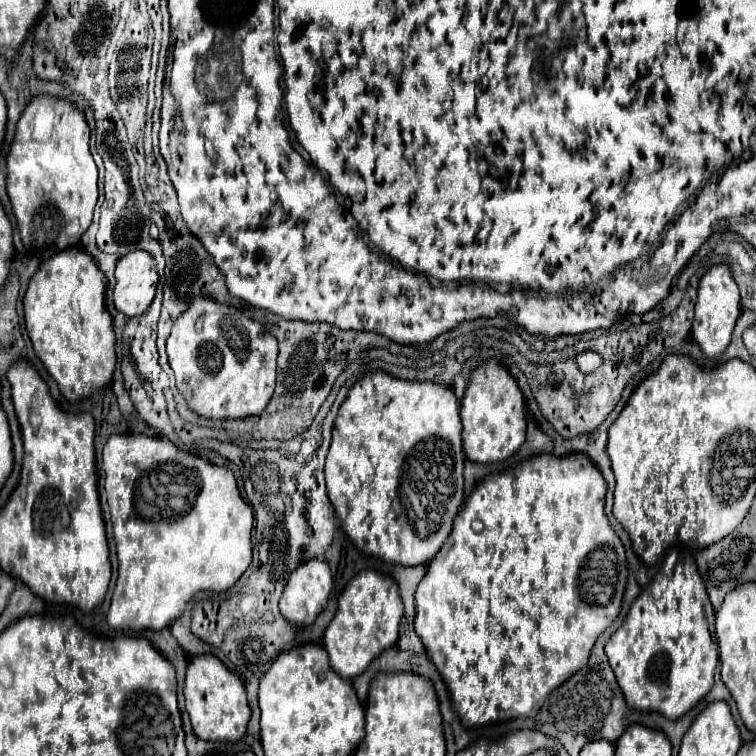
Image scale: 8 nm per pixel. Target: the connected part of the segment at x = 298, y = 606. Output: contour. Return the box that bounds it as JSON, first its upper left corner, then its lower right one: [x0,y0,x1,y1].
[279,559,333,627]

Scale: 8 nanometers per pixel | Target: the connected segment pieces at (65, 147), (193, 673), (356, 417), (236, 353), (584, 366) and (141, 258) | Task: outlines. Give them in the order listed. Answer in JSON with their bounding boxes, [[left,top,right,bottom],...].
[[7,95,97,261],[185,655,251,741],[325,371,463,567],[167,299,277,419],[577,351,603,373],[115,251,159,317]]

